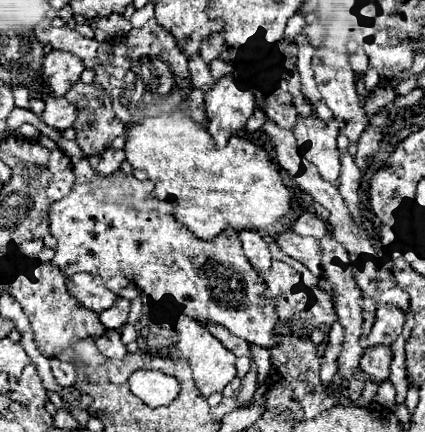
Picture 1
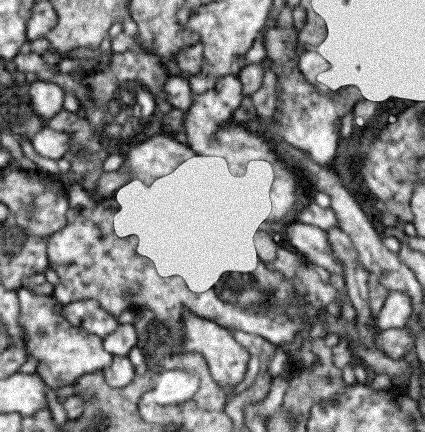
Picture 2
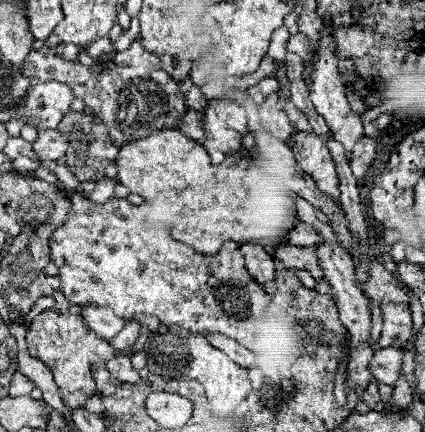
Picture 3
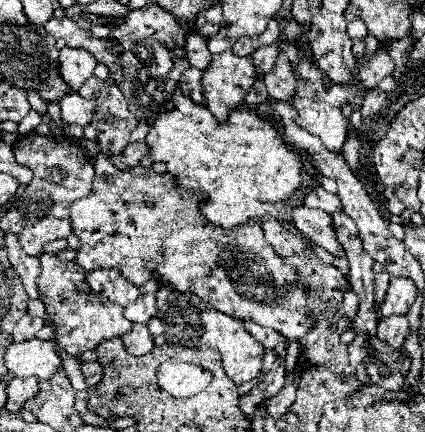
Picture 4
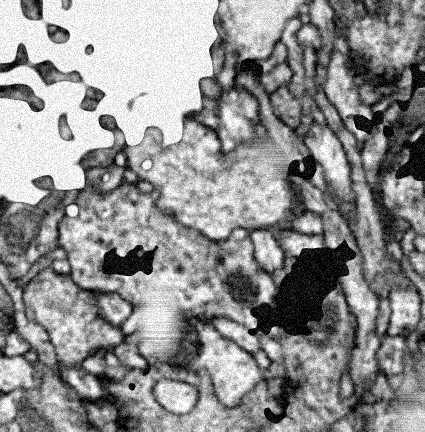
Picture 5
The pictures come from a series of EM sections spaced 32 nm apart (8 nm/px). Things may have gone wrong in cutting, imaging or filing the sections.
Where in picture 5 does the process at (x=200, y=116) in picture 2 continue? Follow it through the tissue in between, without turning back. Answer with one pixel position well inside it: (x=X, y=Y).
(x=239, y=113)

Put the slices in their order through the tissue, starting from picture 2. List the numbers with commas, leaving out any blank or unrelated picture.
2, 4, 1, 3, 5

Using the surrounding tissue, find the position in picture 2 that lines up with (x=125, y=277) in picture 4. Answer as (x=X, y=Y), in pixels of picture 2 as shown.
(x=103, y=308)

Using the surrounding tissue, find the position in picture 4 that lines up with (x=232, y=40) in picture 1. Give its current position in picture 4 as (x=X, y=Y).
(x=230, y=17)

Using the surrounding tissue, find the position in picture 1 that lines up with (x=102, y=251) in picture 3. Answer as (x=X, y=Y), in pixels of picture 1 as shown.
(x=100, y=226)

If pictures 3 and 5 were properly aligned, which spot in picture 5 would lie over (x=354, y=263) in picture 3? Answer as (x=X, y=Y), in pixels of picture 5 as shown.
(x=363, y=252)

